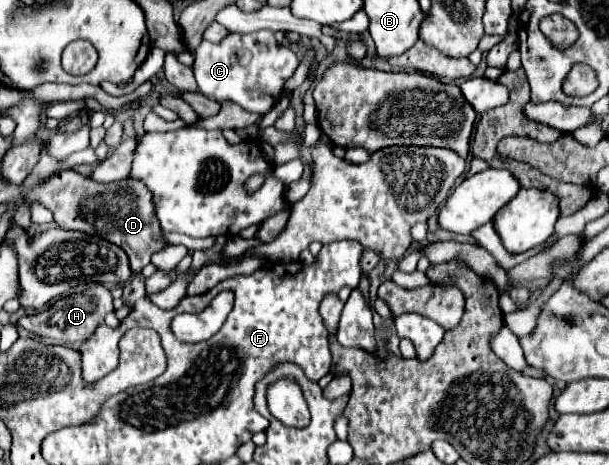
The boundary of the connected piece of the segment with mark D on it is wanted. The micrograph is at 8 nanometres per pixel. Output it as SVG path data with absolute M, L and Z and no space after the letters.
M63 170L51 176L51 180L37 184L25 198L37 200L45 208L49 208L61 228L103 236L105 240L123 248L129 256L133 274L139 274L141 268L151 262L151 256L167 246L161 224L159 220L155 220L153 194L141 180L123 178L103 184L85 178L75 170Z

